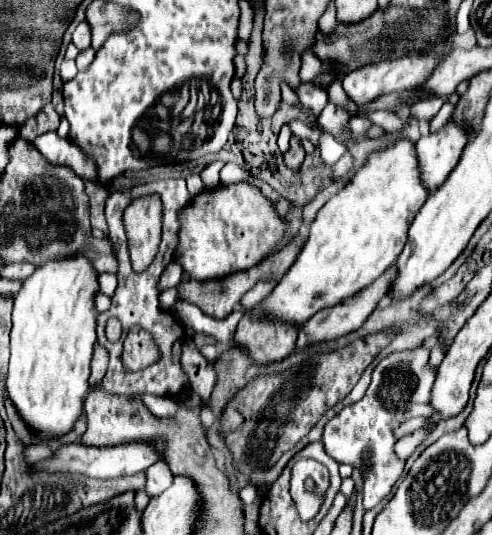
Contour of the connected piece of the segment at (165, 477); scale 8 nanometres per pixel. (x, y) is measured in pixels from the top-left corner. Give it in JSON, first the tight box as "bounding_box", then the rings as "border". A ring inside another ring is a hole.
{"bounding_box":[146,462,172,496],"border":[[[156,462],[146,470],[146,490],[150,496],[162,494],[172,484],[172,472],[166,462]]]}

